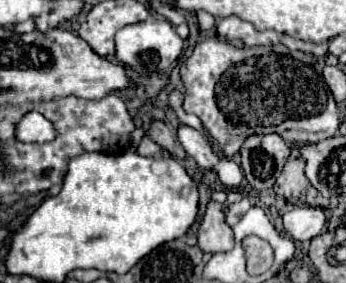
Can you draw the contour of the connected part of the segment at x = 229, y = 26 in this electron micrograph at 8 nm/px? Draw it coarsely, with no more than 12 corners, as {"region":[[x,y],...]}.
{"region":[[239,16],[219,20],[217,34],[245,46],[277,44],[275,30],[255,30]]}

